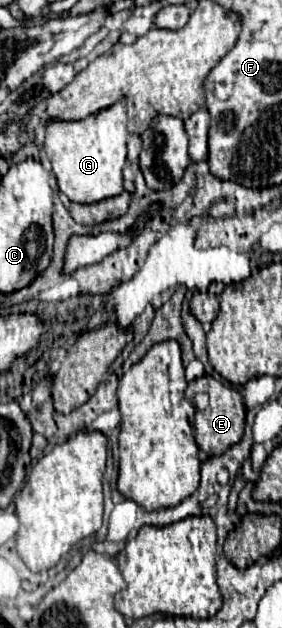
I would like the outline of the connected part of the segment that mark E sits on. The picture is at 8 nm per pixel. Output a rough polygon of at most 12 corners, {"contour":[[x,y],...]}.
{"contour":[[211,375],[193,379],[185,397],[209,395],[195,413],[195,441],[207,455],[239,443],[245,403]]}

